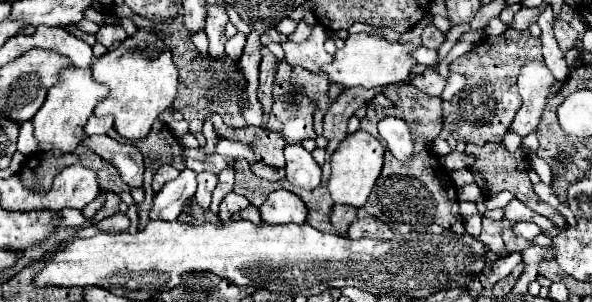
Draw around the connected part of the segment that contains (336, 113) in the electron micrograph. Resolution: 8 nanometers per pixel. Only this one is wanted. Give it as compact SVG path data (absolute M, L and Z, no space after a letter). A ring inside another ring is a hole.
M350 88L350 90L344 90L340 94L340 98L330 106L330 110L326 112L324 116L324 136L328 140L328 146L326 146L326 164L322 166L322 184L328 182L328 176L330 176L330 156L336 152L338 144L346 138L346 124L348 124L348 118L362 106L366 106L376 94L384 94L384 88L372 88L372 90L366 90L366 88Z

